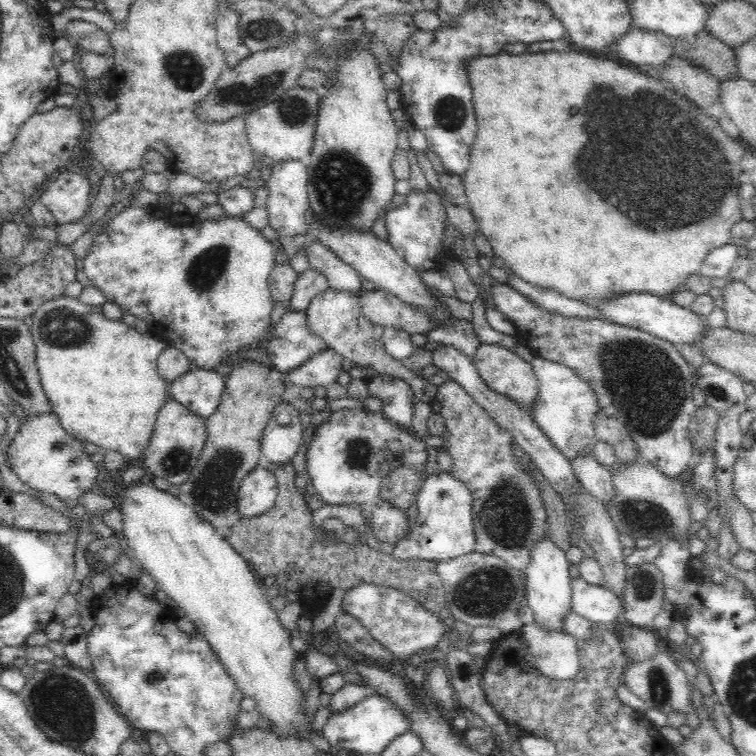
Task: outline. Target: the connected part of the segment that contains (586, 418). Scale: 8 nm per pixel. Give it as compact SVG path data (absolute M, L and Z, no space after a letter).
M534 356L530 364L539 382L538 394L531 406L534 422L568 461L574 462L575 458L592 453L599 441L595 418L600 412L593 390L572 369L564 365L538 356Z

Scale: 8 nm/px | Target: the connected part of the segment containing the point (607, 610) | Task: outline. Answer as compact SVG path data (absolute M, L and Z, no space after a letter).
M582 578L571 579L571 610L592 624L616 628L623 602L605 586L592 586Z

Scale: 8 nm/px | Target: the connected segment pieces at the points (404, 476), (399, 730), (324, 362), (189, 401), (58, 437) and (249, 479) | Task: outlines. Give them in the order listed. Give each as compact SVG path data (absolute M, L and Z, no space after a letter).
M398 466L381 479L378 493L388 505L406 513L417 502L424 476L424 472L418 473L412 467Z
M369 693L367 698L352 708L332 714L323 729L324 737L332 747L338 746L360 754L364 752L364 754L379 755L394 741L394 738L410 731L412 731L412 723L409 717L406 717L406 713L398 709L392 701L377 693Z
M332 349L323 350L309 358L304 364L283 374L286 383L299 388L326 388L336 384L338 375L342 372L343 356Z
M192 367L170 383L168 393L190 412L206 419L216 412L224 389L225 376L217 370Z
M56 413L28 416L9 444L7 460L24 484L34 490L54 493L68 507L74 508L78 498L94 486L96 476L102 471L101 466L90 460L82 444L83 441L64 430Z
M259 464L243 478L238 494L237 509L244 516L258 516L274 506L278 483L274 472Z

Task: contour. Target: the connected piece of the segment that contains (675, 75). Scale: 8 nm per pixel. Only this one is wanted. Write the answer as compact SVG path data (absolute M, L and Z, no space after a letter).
M672 57L659 70L659 76L660 79L670 80L678 93L688 97L703 111L719 104L721 83L686 59Z

